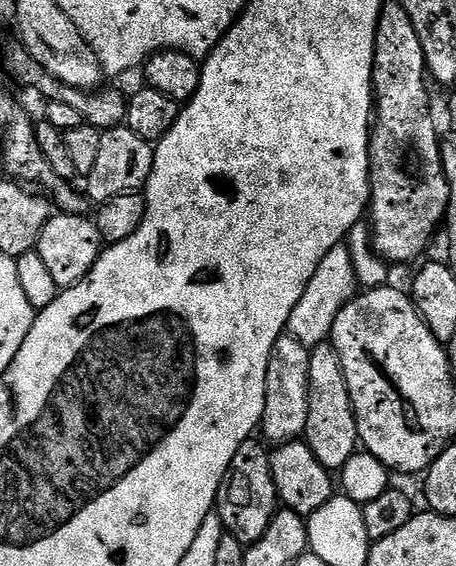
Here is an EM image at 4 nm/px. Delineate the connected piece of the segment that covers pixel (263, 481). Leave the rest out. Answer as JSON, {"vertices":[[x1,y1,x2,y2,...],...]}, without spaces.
{"vertices":[[252,439,237,447,237,455,233,455,233,463,229,463,229,471,225,471,225,479,215,496,215,509,224,530,245,547,257,543,257,539,265,535,265,527,269,527,271,516,281,505,273,483,271,454,268,446,258,440]]}

